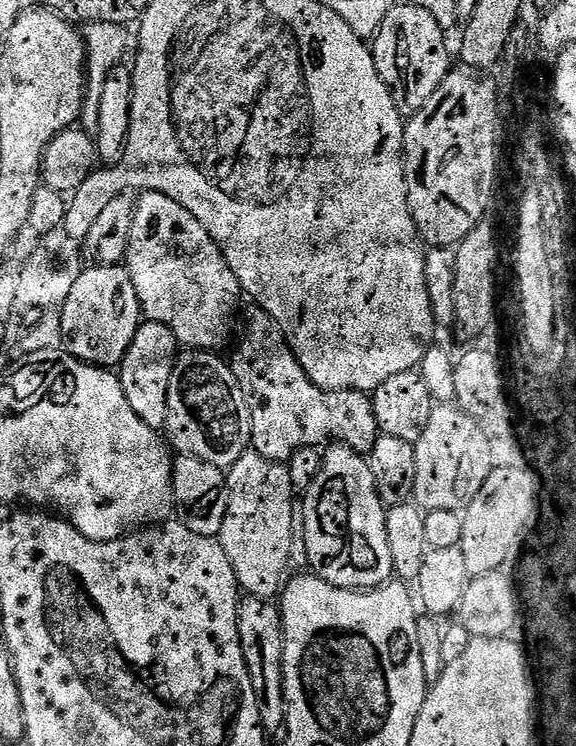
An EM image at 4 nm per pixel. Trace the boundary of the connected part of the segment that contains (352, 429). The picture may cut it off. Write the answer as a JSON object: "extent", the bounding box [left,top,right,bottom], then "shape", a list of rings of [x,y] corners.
{"extent":[230,306,382,462],"shape":[[[255,306],[245,307],[242,312],[242,320],[244,316],[244,333],[240,336],[240,341],[236,344],[236,349],[230,355],[230,363],[232,365],[232,373],[234,378],[238,378],[238,386],[242,390],[242,398],[246,398],[246,406],[250,410],[250,426],[252,427],[252,443],[251,447],[258,455],[264,456],[270,461],[287,462],[292,459],[292,455],[303,448],[320,448],[329,442],[339,442],[354,451],[367,454],[372,451],[374,442],[382,435],[378,422],[374,418],[374,406],[372,405],[371,395],[363,392],[326,392],[319,388],[313,380],[308,377],[306,370],[302,370],[302,366],[296,360],[296,355],[292,353],[292,347],[289,346],[287,338],[282,334],[282,330],[278,326],[278,322],[274,322],[274,318],[270,318],[270,314],[266,314],[266,310]]]}

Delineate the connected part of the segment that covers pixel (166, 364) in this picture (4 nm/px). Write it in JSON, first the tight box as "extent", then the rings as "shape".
{"extent":[118,319,178,430],"shape":[[[145,319],[140,329],[134,334],[134,342],[130,350],[126,350],[124,361],[118,366],[118,375],[122,382],[122,394],[126,394],[126,402],[146,426],[160,430],[166,422],[168,409],[168,391],[170,378],[176,365],[178,341],[174,333],[158,322]]]}

